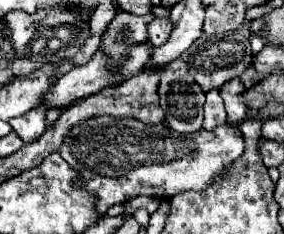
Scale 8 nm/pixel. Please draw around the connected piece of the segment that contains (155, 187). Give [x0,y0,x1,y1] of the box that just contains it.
[60,117,244,215]

